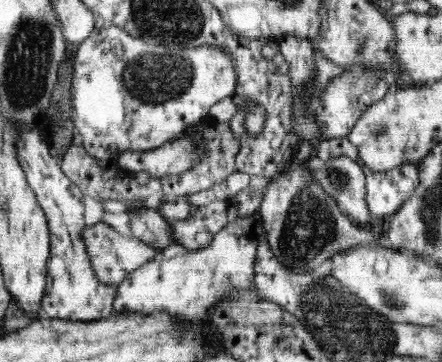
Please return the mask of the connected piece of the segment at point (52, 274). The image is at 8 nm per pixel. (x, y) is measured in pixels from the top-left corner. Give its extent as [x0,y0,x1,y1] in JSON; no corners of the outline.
[16,126,116,321]

